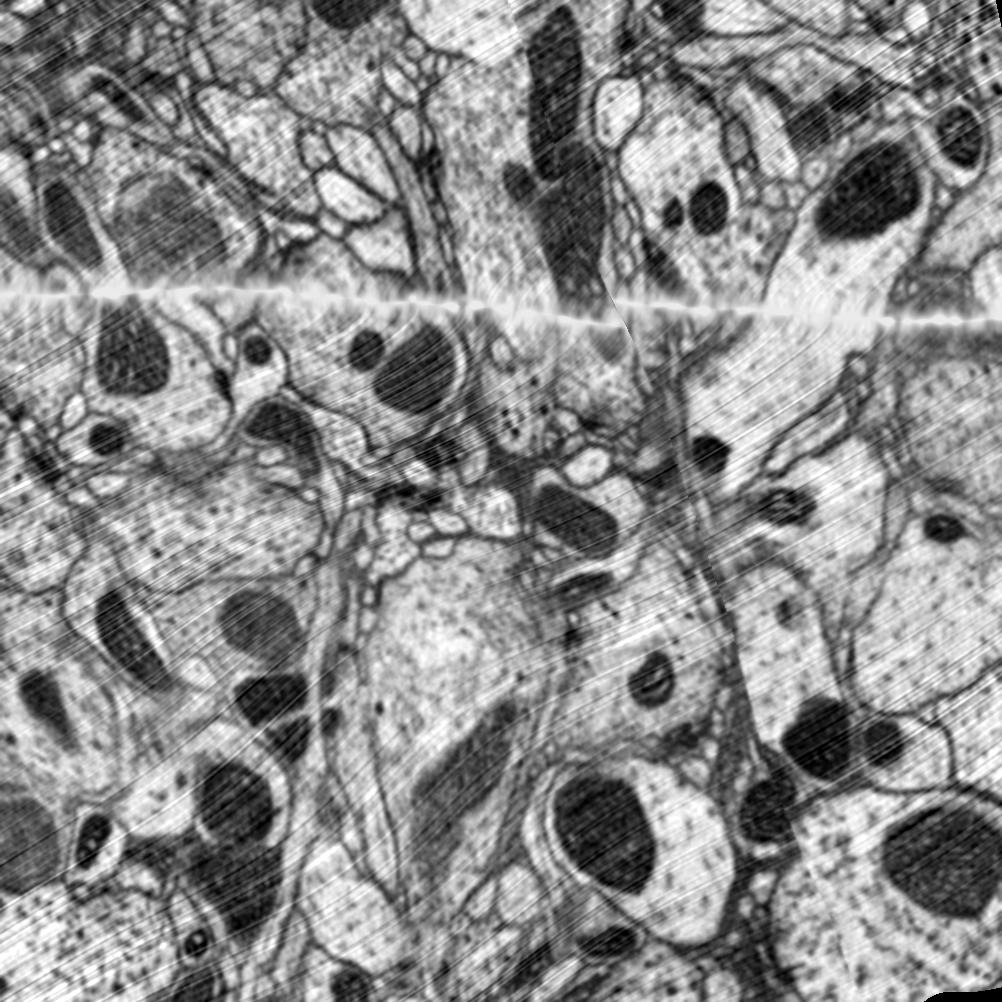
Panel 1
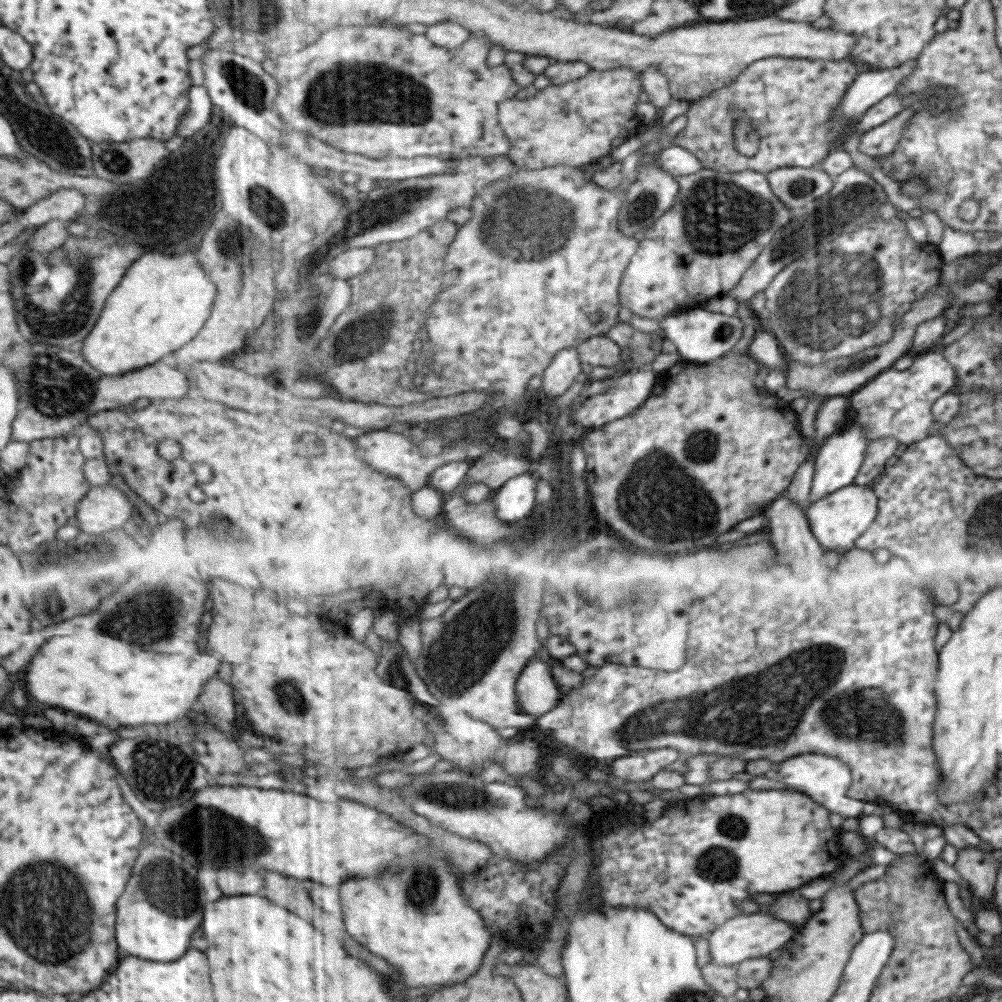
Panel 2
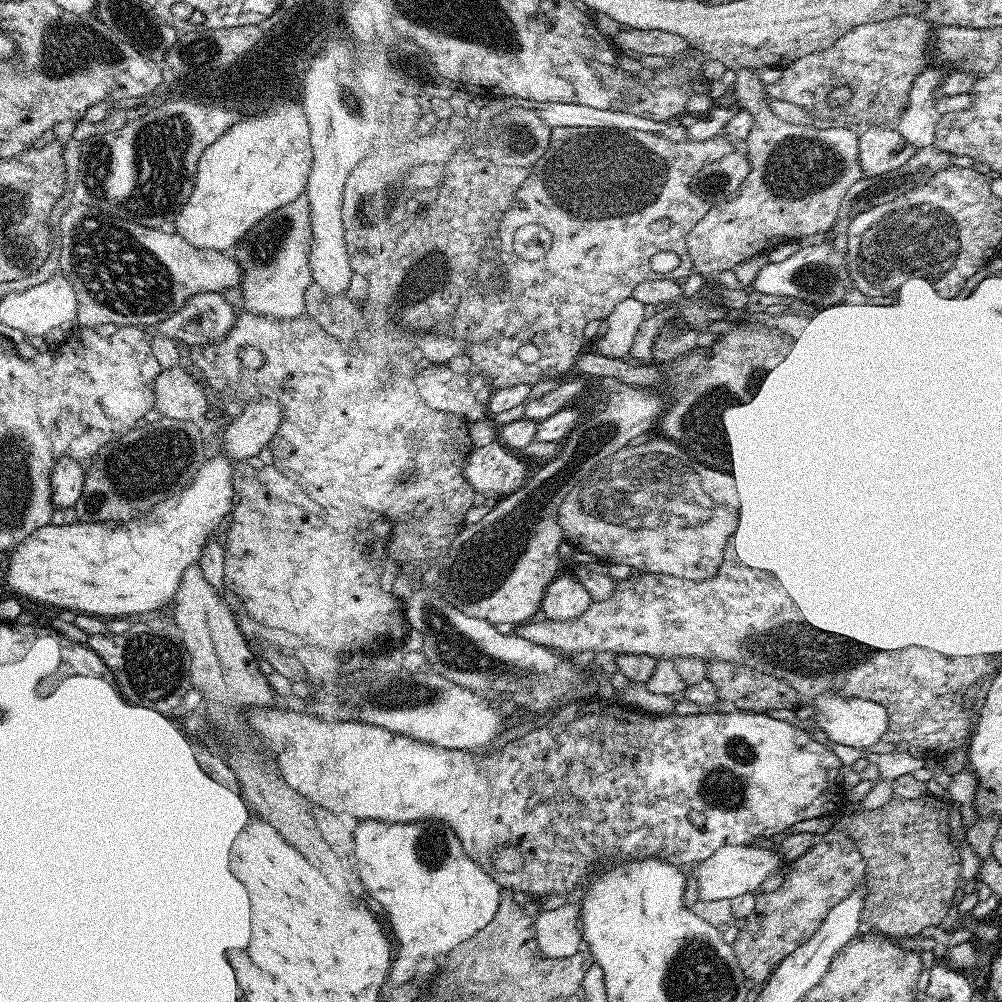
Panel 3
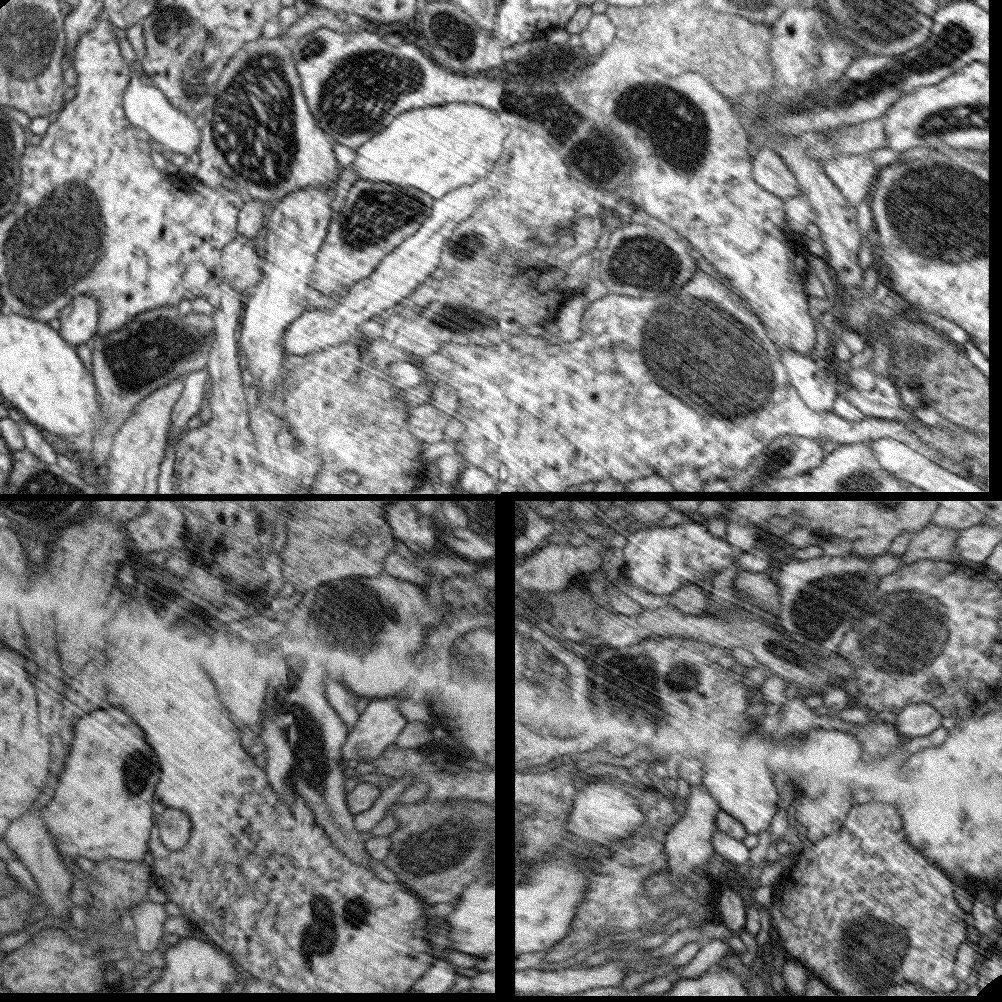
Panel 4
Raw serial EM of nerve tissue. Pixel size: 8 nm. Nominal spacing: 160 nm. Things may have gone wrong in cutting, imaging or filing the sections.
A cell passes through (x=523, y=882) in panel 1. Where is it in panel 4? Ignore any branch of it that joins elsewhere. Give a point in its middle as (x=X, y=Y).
(x=238, y=267)

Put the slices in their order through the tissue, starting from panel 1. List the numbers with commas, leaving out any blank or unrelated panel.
1, 2, 3, 4

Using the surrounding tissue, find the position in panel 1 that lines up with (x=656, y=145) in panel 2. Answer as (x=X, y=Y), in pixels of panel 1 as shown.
(x=53, y=444)

